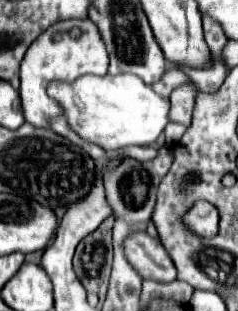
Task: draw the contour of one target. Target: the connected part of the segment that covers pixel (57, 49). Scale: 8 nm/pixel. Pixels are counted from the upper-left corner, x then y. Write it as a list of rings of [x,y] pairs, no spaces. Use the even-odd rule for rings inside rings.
[[[65,20],[63,24],[53,24],[31,44],[27,50],[27,56],[21,64],[21,106],[25,114],[25,122],[29,122],[35,128],[49,128],[49,122],[57,116],[63,116],[63,106],[57,100],[51,100],[47,94],[47,86],[53,80],[59,82],[75,82],[83,74],[97,74],[105,76],[109,66],[109,56],[105,50],[105,44],[99,36],[99,30],[91,20]],[[79,30],[83,32],[79,38],[71,38],[69,32]]]

